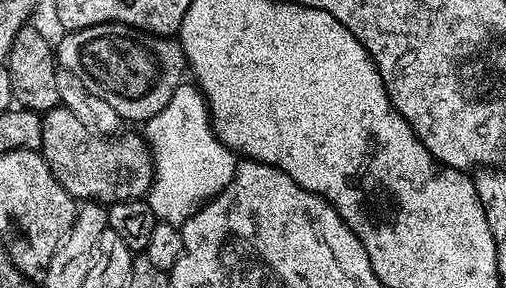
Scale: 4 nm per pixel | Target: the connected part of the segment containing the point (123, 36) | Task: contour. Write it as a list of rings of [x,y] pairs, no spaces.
[[[97,24],[91,28],[75,28],[65,33],[59,44],[56,44],[56,60],[65,71],[72,73],[89,90],[91,96],[100,98],[116,110],[116,114],[123,120],[150,120],[172,98],[178,85],[183,83],[187,75],[188,65],[186,55],[182,53],[182,45],[177,39],[163,38],[148,32],[139,32],[127,24]]]

